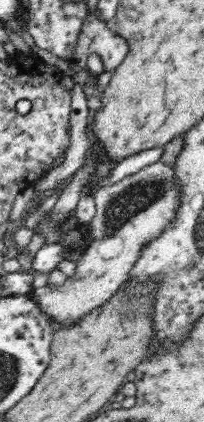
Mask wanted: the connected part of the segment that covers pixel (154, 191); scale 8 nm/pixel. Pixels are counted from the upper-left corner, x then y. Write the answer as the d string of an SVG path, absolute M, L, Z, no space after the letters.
M160 160L149 164L147 168L139 170L137 174L131 174L117 184L103 186L94 192L96 213L87 227L90 241L85 251L76 262L75 274L66 277L63 284L38 287L31 292L31 296L37 301L39 308L58 324L75 324L83 316L93 312L95 308L101 307L118 289L128 280L131 268L134 267L141 249L158 237L169 226L175 222L175 213L180 203L180 186L174 178L174 164L163 164Z

